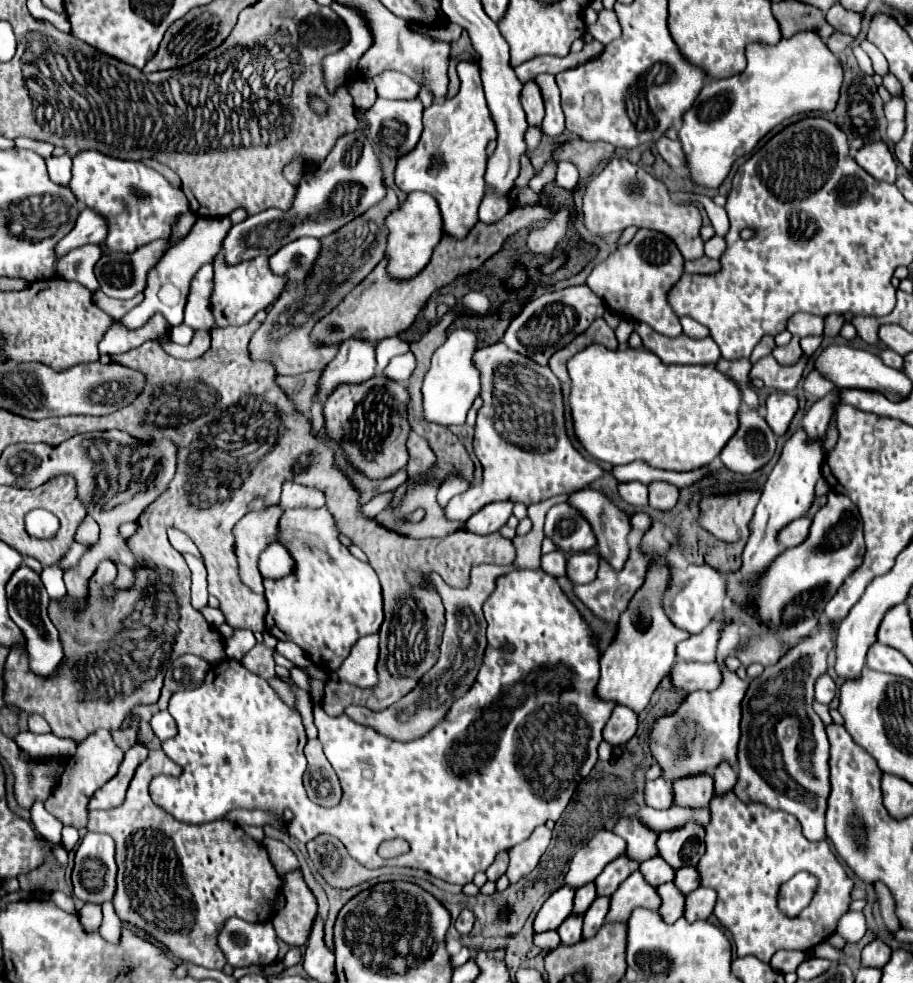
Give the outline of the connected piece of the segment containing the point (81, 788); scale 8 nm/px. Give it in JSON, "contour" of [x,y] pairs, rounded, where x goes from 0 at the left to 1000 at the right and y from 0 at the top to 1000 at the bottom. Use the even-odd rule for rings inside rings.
{"contour":[[[107,743],[101,749],[96,749],[83,763],[83,767],[77,771],[68,791],[66,800],[61,802],[61,808],[48,816],[50,824],[61,830],[70,840],[92,842],[96,836],[96,816],[103,810],[107,802],[112,802],[123,789],[127,789],[131,775],[136,773],[136,765],[127,759],[123,753],[120,743]]]}

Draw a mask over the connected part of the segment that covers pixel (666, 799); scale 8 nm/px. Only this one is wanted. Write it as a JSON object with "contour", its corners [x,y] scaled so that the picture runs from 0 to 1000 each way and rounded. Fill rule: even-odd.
{"contour":[[[719,791],[708,798],[708,818],[721,824],[729,824],[738,820],[738,808],[736,808],[736,793]]]}

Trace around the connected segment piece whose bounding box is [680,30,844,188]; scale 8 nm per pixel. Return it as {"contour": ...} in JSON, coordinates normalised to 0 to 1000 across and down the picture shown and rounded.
{"contour":[[[883,31],[874,33],[870,39],[857,39],[852,45],[819,45],[817,49],[819,67],[815,73],[804,75],[800,79],[789,79],[775,83],[760,108],[749,116],[749,124],[745,130],[745,144],[754,163],[754,173],[758,175],[756,181],[773,191],[786,191],[791,183],[797,179],[802,167],[806,161],[817,159],[826,153],[826,149],[852,126],[863,122],[865,118],[878,116],[878,114],[911,114],[916,110],[916,104],[920,100],[920,87],[924,81],[922,63],[918,57],[913,57],[905,41],[898,39],[898,35]]]}

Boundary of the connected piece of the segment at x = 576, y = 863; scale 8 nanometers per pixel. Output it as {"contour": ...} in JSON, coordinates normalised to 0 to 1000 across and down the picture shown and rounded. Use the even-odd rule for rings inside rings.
{"contour":[[[670,844],[653,846],[653,850],[627,873],[624,885],[620,889],[620,899],[635,903],[642,897],[648,897],[653,889],[662,885],[664,879],[668,879],[683,867],[686,857],[677,848],[673,848]]]}

